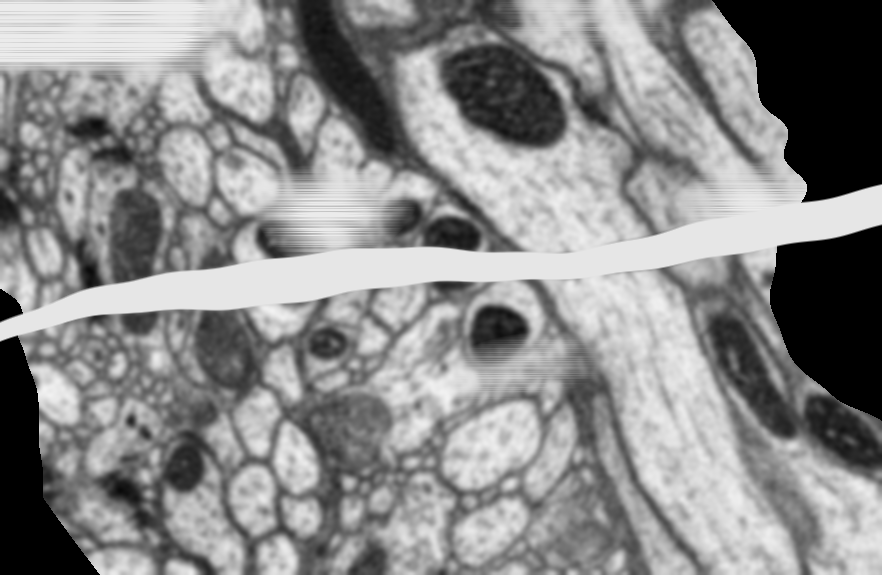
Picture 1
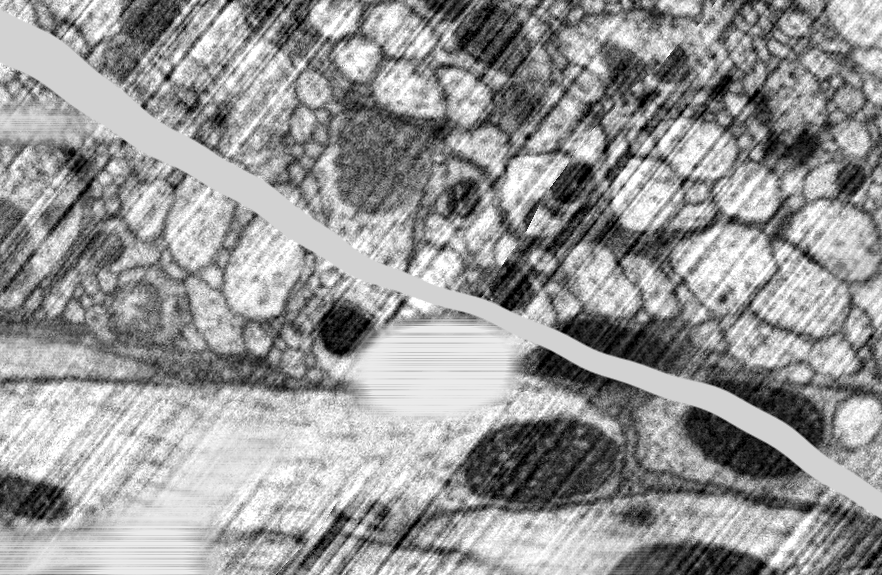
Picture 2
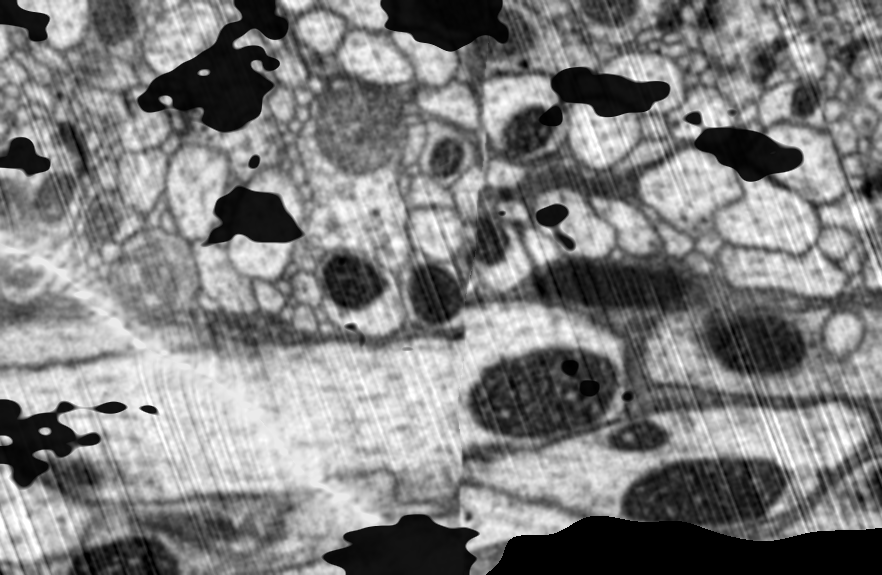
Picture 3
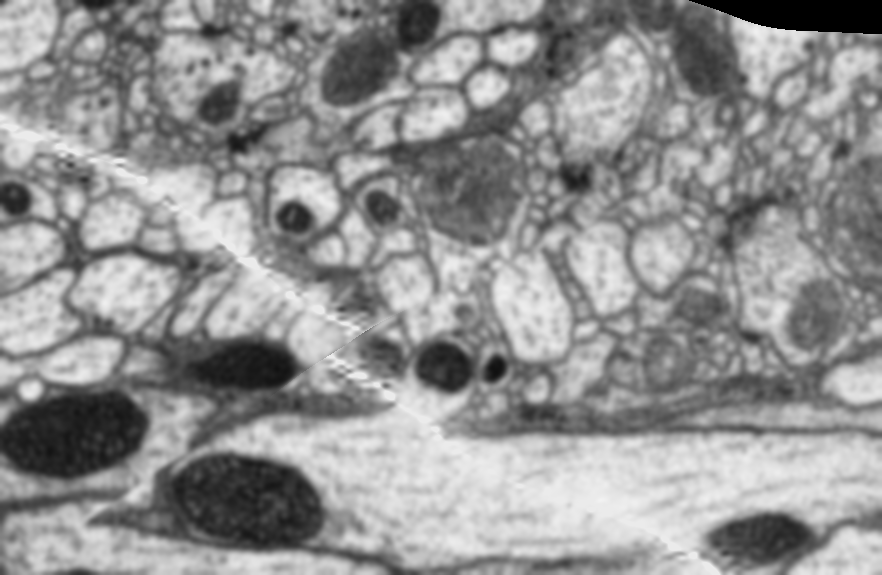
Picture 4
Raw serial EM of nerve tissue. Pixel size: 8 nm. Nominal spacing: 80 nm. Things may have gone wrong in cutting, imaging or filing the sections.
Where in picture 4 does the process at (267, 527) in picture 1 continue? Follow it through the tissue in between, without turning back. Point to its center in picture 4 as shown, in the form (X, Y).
(447, 64)

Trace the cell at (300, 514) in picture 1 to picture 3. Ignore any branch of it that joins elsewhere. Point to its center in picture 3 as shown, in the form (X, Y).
(322, 30)

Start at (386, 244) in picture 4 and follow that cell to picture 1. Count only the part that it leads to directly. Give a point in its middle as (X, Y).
(373, 339)

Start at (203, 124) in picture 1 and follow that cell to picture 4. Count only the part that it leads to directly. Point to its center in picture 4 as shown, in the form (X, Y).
(113, 223)

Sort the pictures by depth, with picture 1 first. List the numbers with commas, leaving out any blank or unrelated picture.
1, 3, 2, 4

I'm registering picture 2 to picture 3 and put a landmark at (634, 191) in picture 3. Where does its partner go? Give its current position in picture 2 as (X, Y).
(666, 256)

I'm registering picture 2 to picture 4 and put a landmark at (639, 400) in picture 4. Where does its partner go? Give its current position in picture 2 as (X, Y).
(156, 345)

